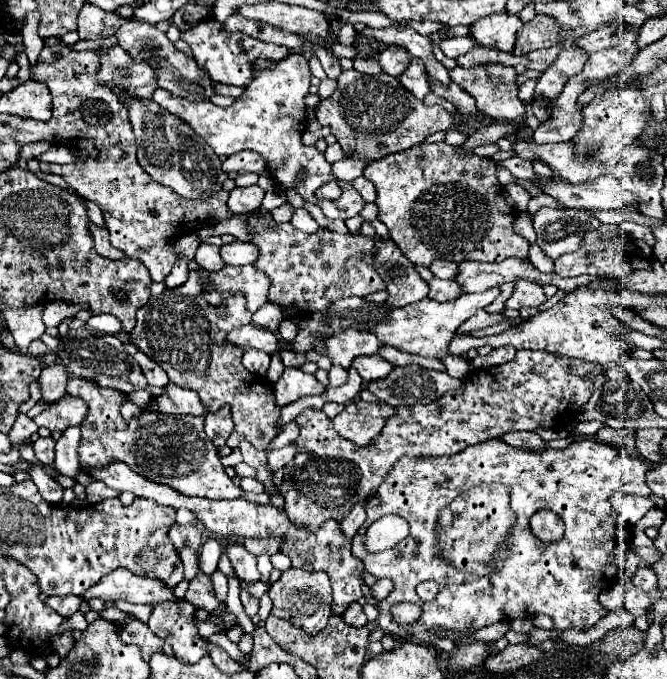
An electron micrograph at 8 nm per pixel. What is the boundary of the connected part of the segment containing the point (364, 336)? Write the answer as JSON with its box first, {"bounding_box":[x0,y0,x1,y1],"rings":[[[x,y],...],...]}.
{"bounding_box":[327,328,385,368],"rings":[[[347,328],[327,338],[327,352],[333,364],[349,368],[357,356],[371,356],[385,344],[373,336],[373,332],[361,332],[359,328]]]}

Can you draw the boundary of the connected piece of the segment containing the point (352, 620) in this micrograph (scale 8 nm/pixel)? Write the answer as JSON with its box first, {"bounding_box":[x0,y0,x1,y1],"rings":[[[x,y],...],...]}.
{"bounding_box":[343,602,369,626],"rings":[[[359,602],[357,604],[349,604],[349,608],[343,614],[343,620],[347,624],[353,624],[353,626],[365,626],[369,622],[367,616],[365,616],[365,612],[363,612],[363,606]]]}

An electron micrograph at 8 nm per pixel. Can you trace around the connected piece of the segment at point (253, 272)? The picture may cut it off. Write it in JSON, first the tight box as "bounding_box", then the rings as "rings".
{"bounding_box":[189,262,269,312],"rings":[[[189,262],[189,270],[199,270],[203,274],[203,298],[211,306],[219,306],[235,294],[243,294],[247,298],[249,312],[257,312],[267,302],[269,276],[265,276],[265,272],[257,270],[255,266],[227,266],[219,272],[207,272],[195,262]]]}

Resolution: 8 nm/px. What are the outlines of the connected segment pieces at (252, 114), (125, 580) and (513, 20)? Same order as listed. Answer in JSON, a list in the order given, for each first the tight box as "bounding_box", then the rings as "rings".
[{"bounding_box":[153,52,365,220],"rings":[[[293,52],[285,60],[279,60],[277,64],[273,64],[273,68],[269,68],[269,64],[265,64],[265,60],[257,60],[257,64],[261,64],[261,72],[257,72],[253,82],[245,86],[243,94],[239,98],[235,98],[235,102],[229,108],[221,108],[211,102],[189,102],[187,98],[173,96],[171,92],[165,92],[163,88],[155,90],[153,100],[161,108],[169,110],[171,114],[181,116],[189,126],[193,126],[193,130],[219,156],[231,156],[241,150],[259,152],[267,160],[269,172],[275,176],[277,186],[283,190],[291,188],[297,178],[297,172],[305,170],[307,178],[299,186],[299,194],[303,196],[305,202],[317,204],[327,218],[347,220],[347,218],[357,216],[361,212],[361,208],[365,206],[365,202],[359,196],[359,192],[353,188],[351,182],[339,182],[343,188],[343,194],[339,200],[323,202],[323,200],[315,198],[315,190],[323,182],[335,180],[335,176],[331,172],[331,164],[326,161],[316,146],[301,144],[301,134],[307,128],[307,124],[305,124],[305,120],[307,120],[305,98],[307,98],[309,86],[311,86],[309,84],[311,72],[309,72],[307,58],[299,52]]]},{"bounding_box":[83,568,179,606],"rings":[[[117,568],[115,572],[103,576],[93,588],[89,588],[83,598],[101,598],[103,602],[135,602],[157,606],[165,600],[179,600],[175,598],[173,588],[165,588],[161,580],[153,580],[151,576],[137,576],[127,568]]]},{"bounding_box":[471,14,523,52],"rings":[[[493,14],[477,20],[471,26],[471,38],[485,48],[511,52],[515,44],[515,34],[523,22],[513,14]]]}]

